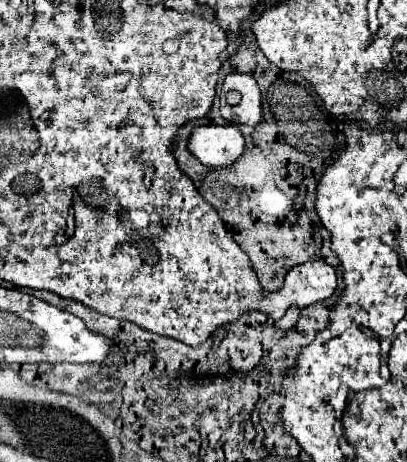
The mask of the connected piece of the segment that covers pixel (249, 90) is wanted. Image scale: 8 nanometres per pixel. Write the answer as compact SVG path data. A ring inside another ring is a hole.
M229 73L221 85L221 115L229 123L257 125L261 121L261 91L249 73Z

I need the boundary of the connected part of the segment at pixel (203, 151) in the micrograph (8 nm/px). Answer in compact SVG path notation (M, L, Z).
M199 125L193 129L187 149L203 165L221 169L243 153L245 141L235 125Z

